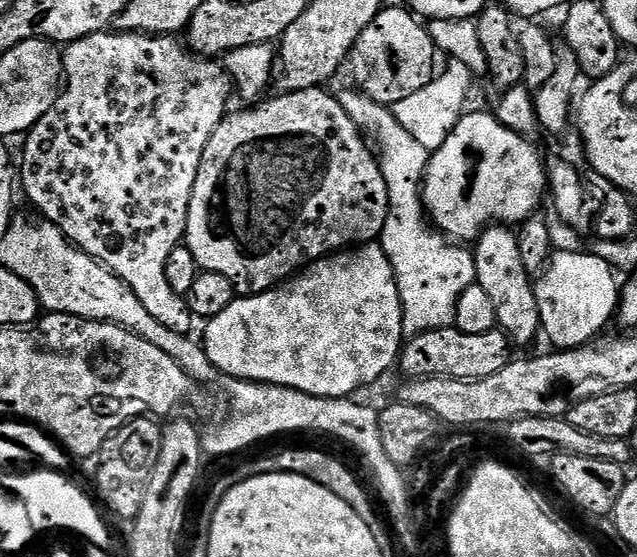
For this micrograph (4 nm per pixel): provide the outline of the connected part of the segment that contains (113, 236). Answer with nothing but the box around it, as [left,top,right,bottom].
[19,31,231,335]

